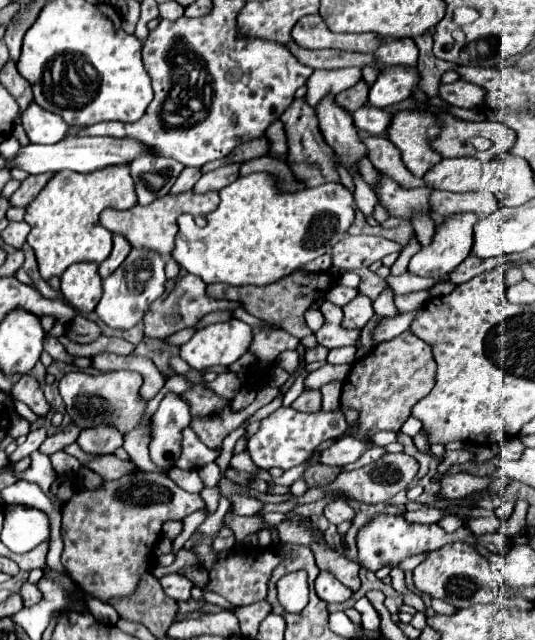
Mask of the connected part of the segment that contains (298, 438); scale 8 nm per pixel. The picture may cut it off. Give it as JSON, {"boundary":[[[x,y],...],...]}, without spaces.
{"boundary":[[[292,407],[276,409],[272,415],[260,421],[260,427],[256,435],[248,439],[250,445],[250,457],[258,467],[280,467],[290,469],[294,465],[304,463],[320,443],[342,437],[348,429],[348,423],[344,419],[344,413],[338,411],[316,411],[316,413],[300,413]]]}

